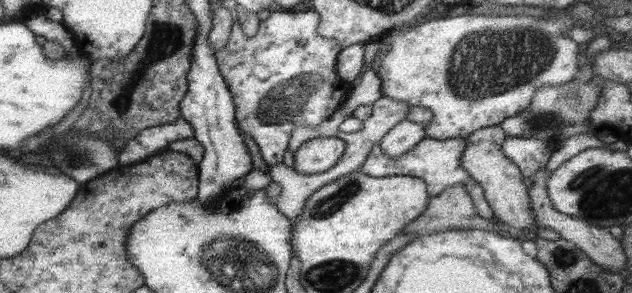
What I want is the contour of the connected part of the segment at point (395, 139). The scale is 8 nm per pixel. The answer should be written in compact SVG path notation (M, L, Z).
M405 118L387 132L380 141L379 147L389 157L397 157L411 151L425 137L425 126L416 122L409 122Z

